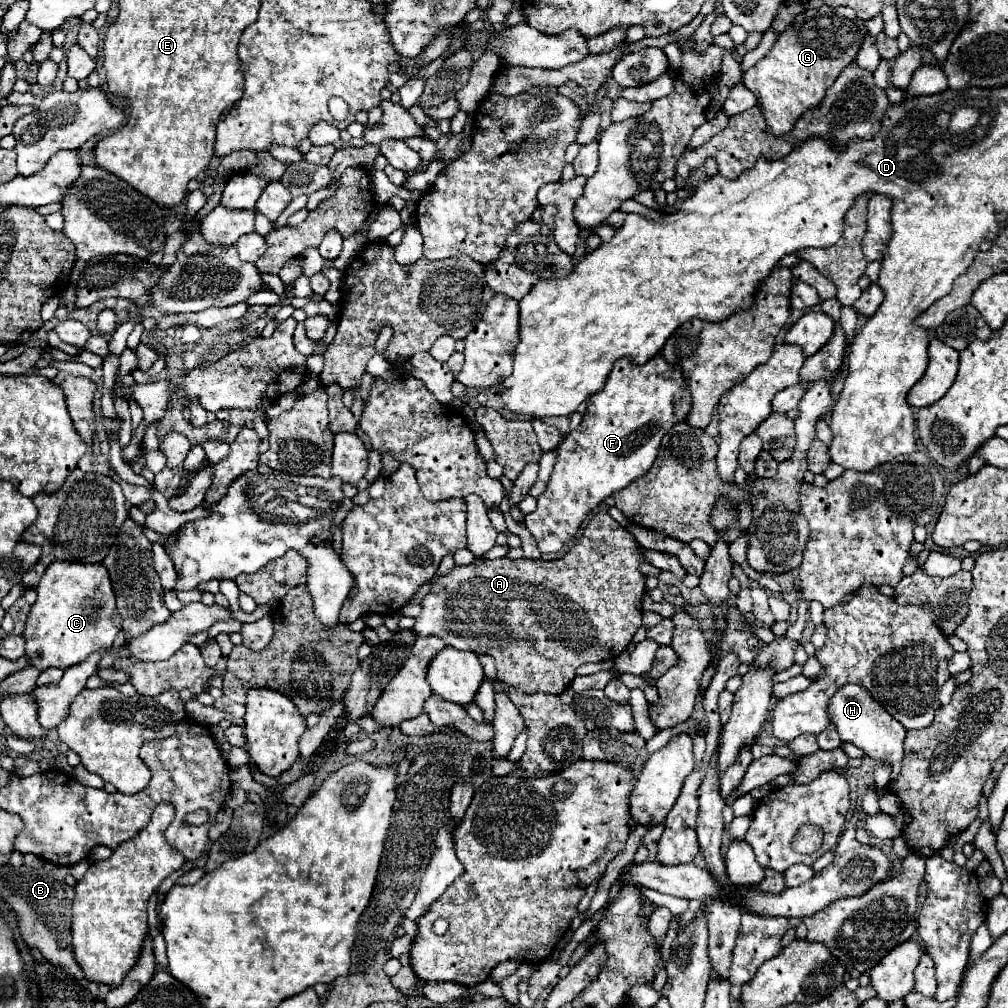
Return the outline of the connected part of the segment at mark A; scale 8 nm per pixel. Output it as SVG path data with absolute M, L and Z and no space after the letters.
M599 512L593 514L593 518L589 520L589 526L583 528L577 544L559 560L529 560L529 558L519 558L519 560L509 560L509 558L497 558L497 560L483 560L477 558L473 560L469 566L461 566L461 568L453 568L447 576L439 578L433 586L433 590L421 600L421 614L417 616L417 622L413 626L413 630L419 636L429 636L435 634L439 638L443 638L447 642L447 646L459 648L459 650L471 650L475 654L489 654L493 656L495 664L497 664L497 678L509 682L513 688L523 690L525 694L535 694L535 692L547 692L547 694L561 694L569 688L569 684L575 678L575 672L579 666L587 664L587 662L599 662L599 660L615 660L615 656L619 656L621 652L625 652L625 648L631 644L633 634L639 630L641 626L641 600L645 594L645 578L647 574L643 574L639 568L645 562L643 556L643 546L631 536L631 532L627 528L623 528L619 522L615 522L607 512Z

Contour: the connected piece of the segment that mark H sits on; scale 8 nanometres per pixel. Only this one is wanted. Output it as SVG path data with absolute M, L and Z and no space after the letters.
M847 684L839 688L839 692L835 692L835 696L831 698L829 718L835 724L841 740L853 742L855 746L859 746L865 752L865 756L869 756L871 760L883 762L889 766L893 766L893 762L903 760L903 742L905 742L907 730L887 710L883 710L871 698L871 694L865 692L865 688L859 688L855 684Z

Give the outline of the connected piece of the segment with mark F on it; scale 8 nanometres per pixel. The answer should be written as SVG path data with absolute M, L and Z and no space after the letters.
M653 356L649 362L635 366L627 358L615 362L615 368L611 370L611 376L599 394L591 396L587 402L587 410L583 414L583 422L567 434L563 444L559 446L557 462L553 468L553 474L549 478L547 490L537 500L535 512L525 516L525 526L537 540L537 546L541 552L557 552L563 548L579 530L581 522L589 512L593 512L607 496L611 496L617 490L623 490L629 486L637 476L647 472L651 464L655 462L657 448L665 432L687 418L687 412L691 408L691 396L687 392L687 382L683 380L679 370L673 370L663 356Z

